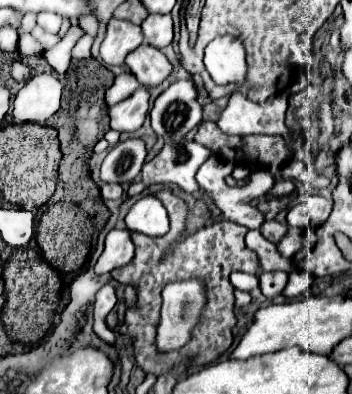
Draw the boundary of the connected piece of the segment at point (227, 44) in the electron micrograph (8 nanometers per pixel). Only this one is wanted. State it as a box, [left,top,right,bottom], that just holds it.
[204,35,246,84]

